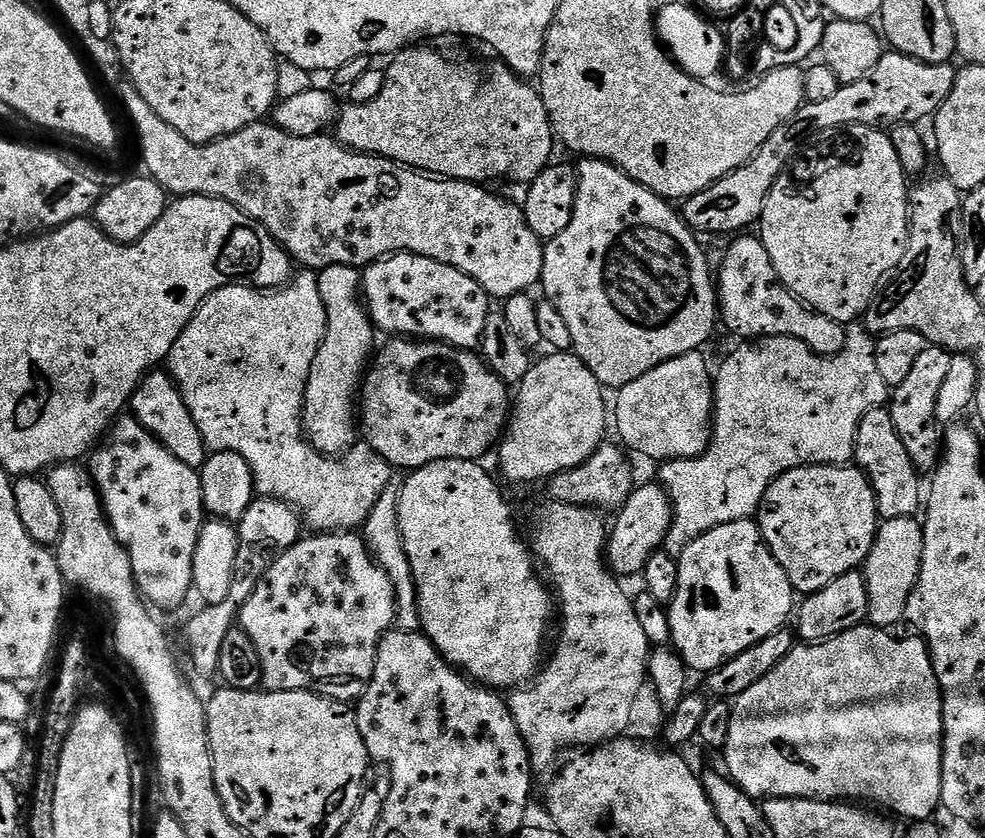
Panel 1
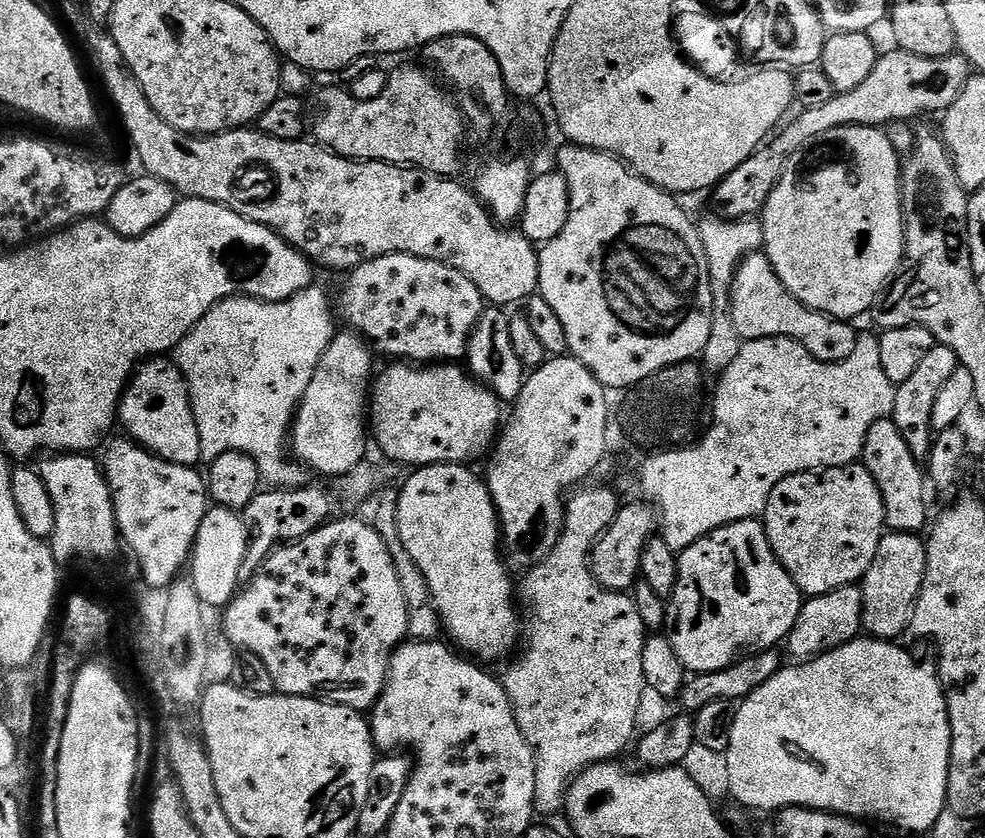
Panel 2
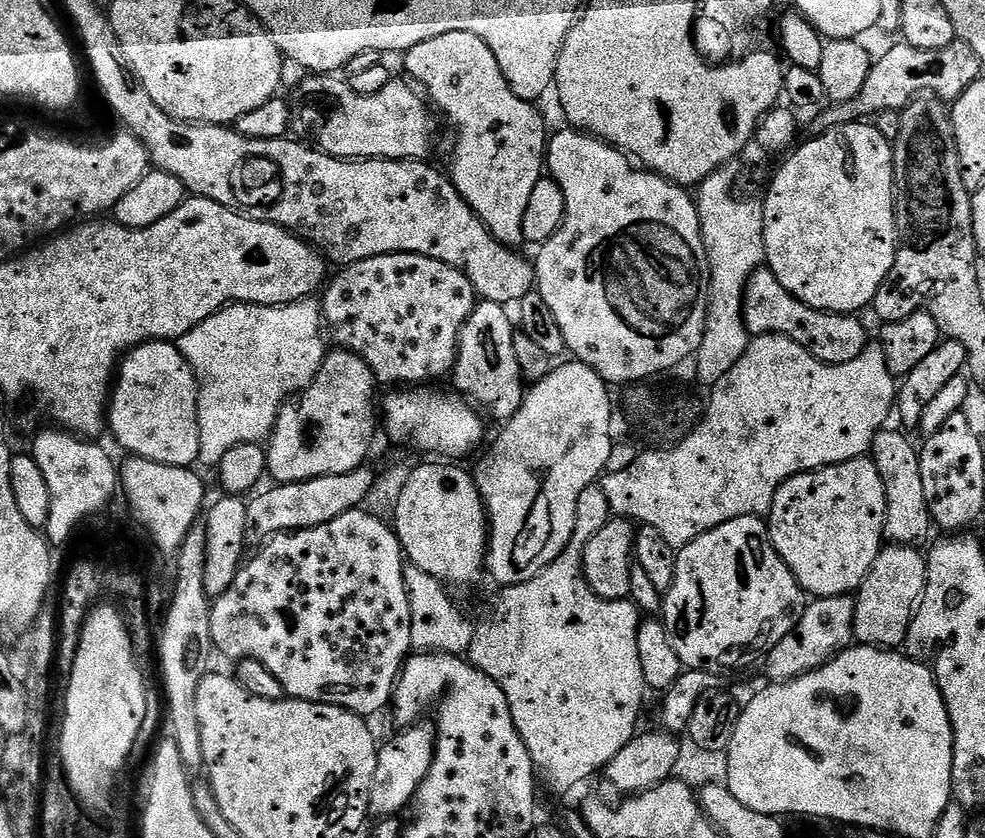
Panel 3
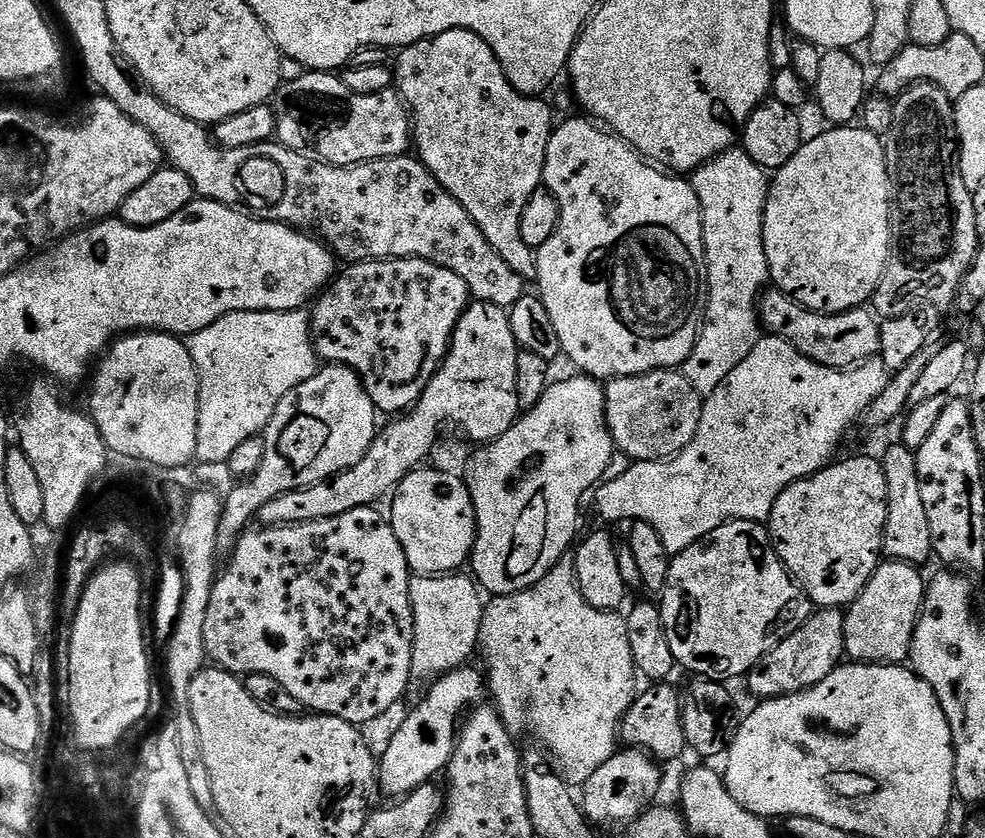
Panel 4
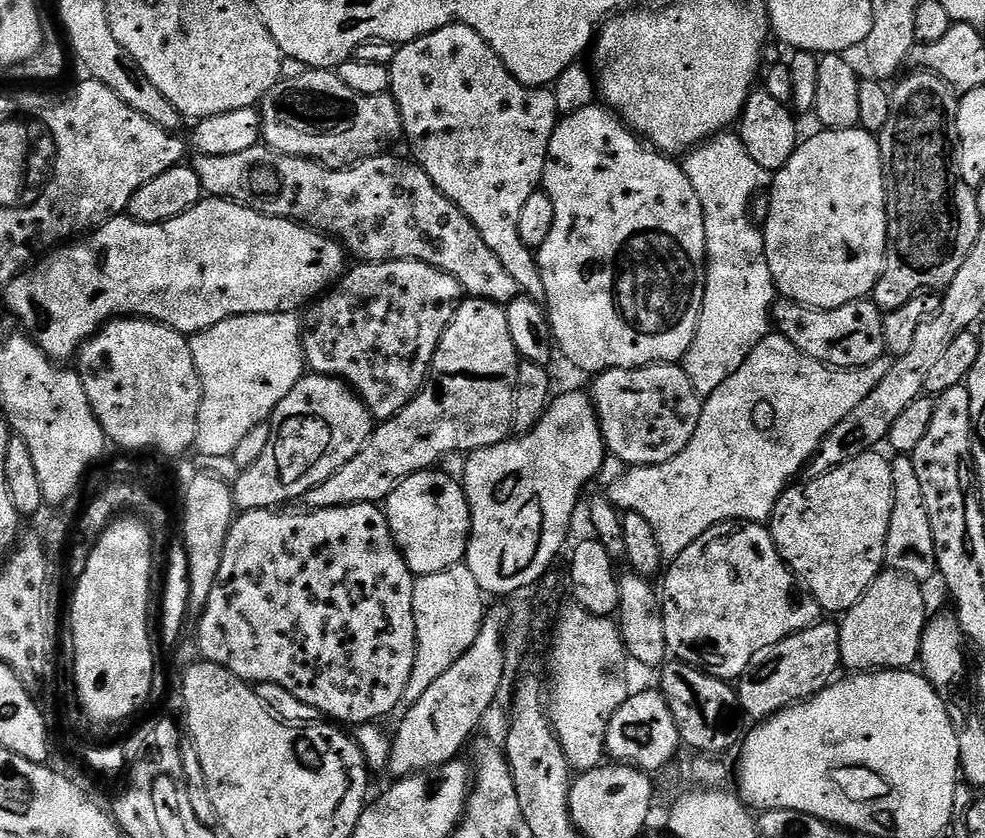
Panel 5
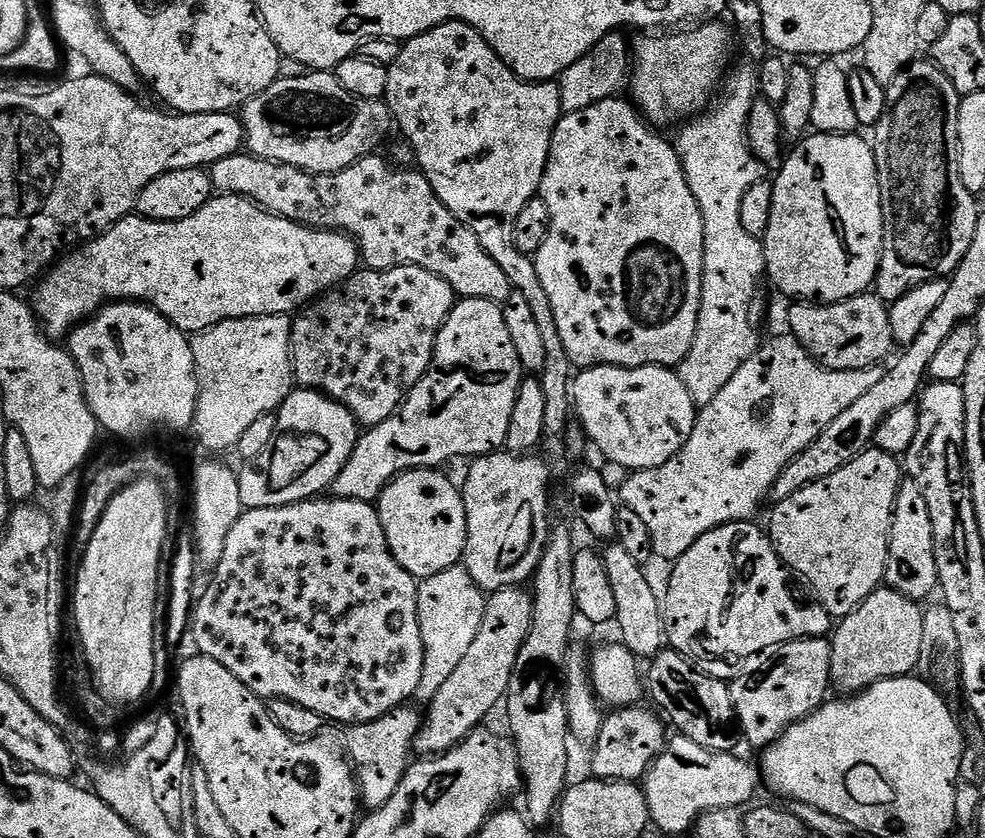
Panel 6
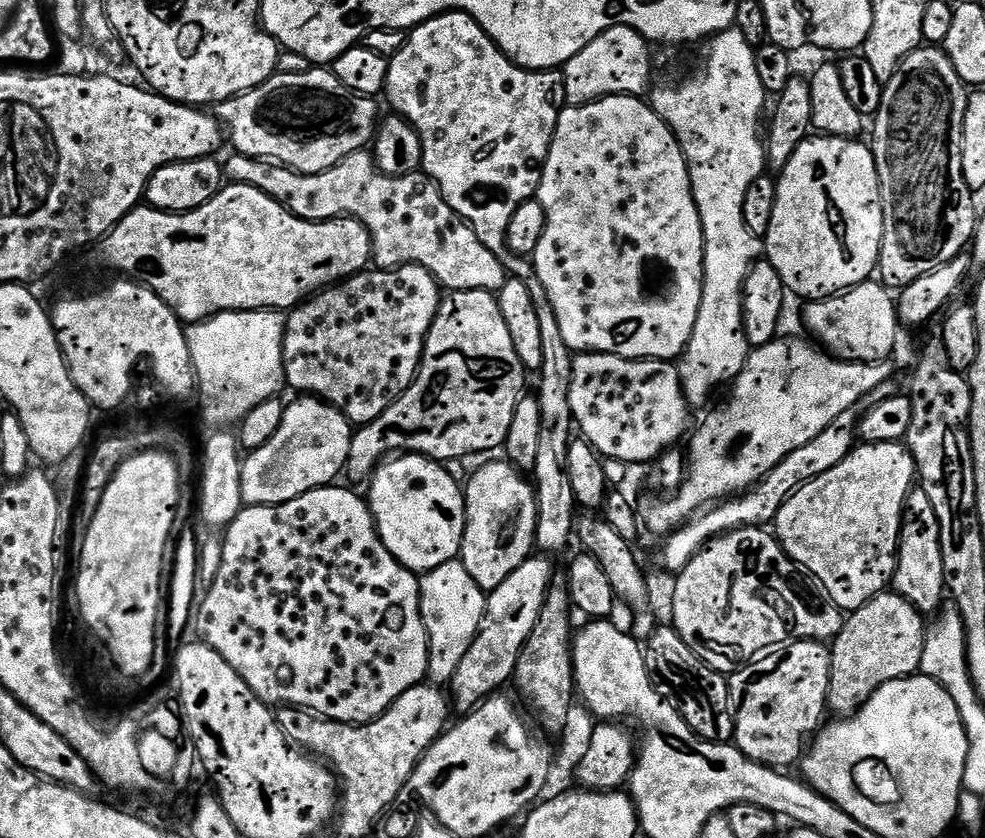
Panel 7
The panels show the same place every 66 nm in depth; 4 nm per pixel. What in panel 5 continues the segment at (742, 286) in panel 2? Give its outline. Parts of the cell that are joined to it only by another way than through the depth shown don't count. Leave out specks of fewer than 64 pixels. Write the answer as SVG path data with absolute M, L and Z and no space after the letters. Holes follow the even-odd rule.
M781 299L772 309L774 328L785 336L802 354L831 368L865 368L885 355L884 316L871 299L855 300L841 308L821 312L819 308L804 308Z

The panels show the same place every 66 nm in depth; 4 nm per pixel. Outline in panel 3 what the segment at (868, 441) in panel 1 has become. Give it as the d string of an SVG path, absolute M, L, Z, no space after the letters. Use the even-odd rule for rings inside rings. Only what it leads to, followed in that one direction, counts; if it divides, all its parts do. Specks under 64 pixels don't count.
M881 430L874 438L870 458L878 466L878 474L884 479L886 490L886 522L884 535L893 544L923 545L928 531L934 528L932 515L926 506L926 490L922 486L922 466L917 445L912 445L905 433Z

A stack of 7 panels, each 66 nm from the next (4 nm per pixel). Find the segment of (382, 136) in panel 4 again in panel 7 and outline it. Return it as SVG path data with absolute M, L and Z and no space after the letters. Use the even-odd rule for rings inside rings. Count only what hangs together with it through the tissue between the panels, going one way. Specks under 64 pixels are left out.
M324 66L309 67L309 72L277 71L265 84L259 84L233 100L215 105L214 115L226 129L235 151L254 160L267 160L293 168L305 176L330 170L347 156L365 151L373 143L378 131L375 99L351 92L337 76Z

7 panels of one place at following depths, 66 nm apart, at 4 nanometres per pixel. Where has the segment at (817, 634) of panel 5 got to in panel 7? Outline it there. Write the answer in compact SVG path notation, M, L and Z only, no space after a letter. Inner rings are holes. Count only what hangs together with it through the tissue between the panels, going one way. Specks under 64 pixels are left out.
M800 638L792 643L796 642L797 644L792 644L785 650L785 660L773 672L758 677L745 690L744 697L740 700L740 708L738 704L734 712L736 747L746 758L750 758L755 764L763 764L765 768L788 770L791 764L799 765L810 737L821 727L820 719L823 718L824 712L826 713L830 666L832 665L832 653L829 645L811 638Z

